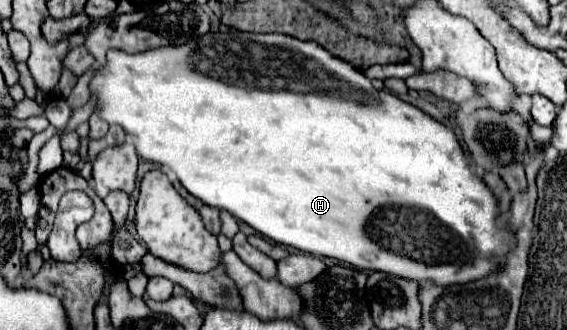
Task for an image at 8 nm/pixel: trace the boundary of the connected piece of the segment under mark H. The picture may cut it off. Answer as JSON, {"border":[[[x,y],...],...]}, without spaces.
{"border":[[[230,30],[224,34],[208,32],[196,38],[196,42],[160,46],[136,54],[108,50],[106,64],[94,70],[94,76],[90,80],[90,94],[96,96],[94,110],[100,114],[100,118],[108,124],[122,126],[144,162],[168,166],[192,196],[218,210],[228,210],[234,218],[250,224],[256,232],[274,240],[276,244],[292,246],[314,256],[330,256],[360,270],[388,272],[418,282],[434,280],[448,286],[454,282],[470,282],[470,278],[480,278],[480,274],[490,274],[490,270],[494,270],[494,266],[502,262],[506,246],[514,242],[514,238],[506,238],[504,228],[498,228],[496,198],[486,188],[486,184],[470,172],[456,134],[416,106],[402,102],[394,94],[386,90],[374,90],[370,80],[360,70],[332,56],[316,42],[302,42],[286,34],[252,34]]]}

